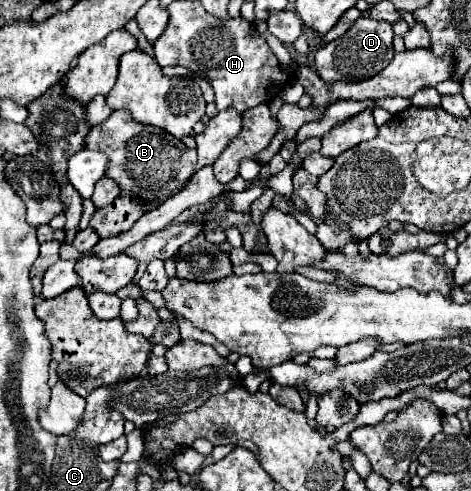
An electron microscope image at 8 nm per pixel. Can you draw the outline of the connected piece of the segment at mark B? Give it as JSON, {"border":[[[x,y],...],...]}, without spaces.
{"border":[[[113,112],[105,122],[93,128],[85,138],[85,148],[107,154],[109,166],[105,176],[117,182],[121,196],[137,196],[137,200],[143,202],[181,192],[195,172],[197,160],[197,152],[187,148],[181,140],[161,128],[133,122],[129,112]]]}

